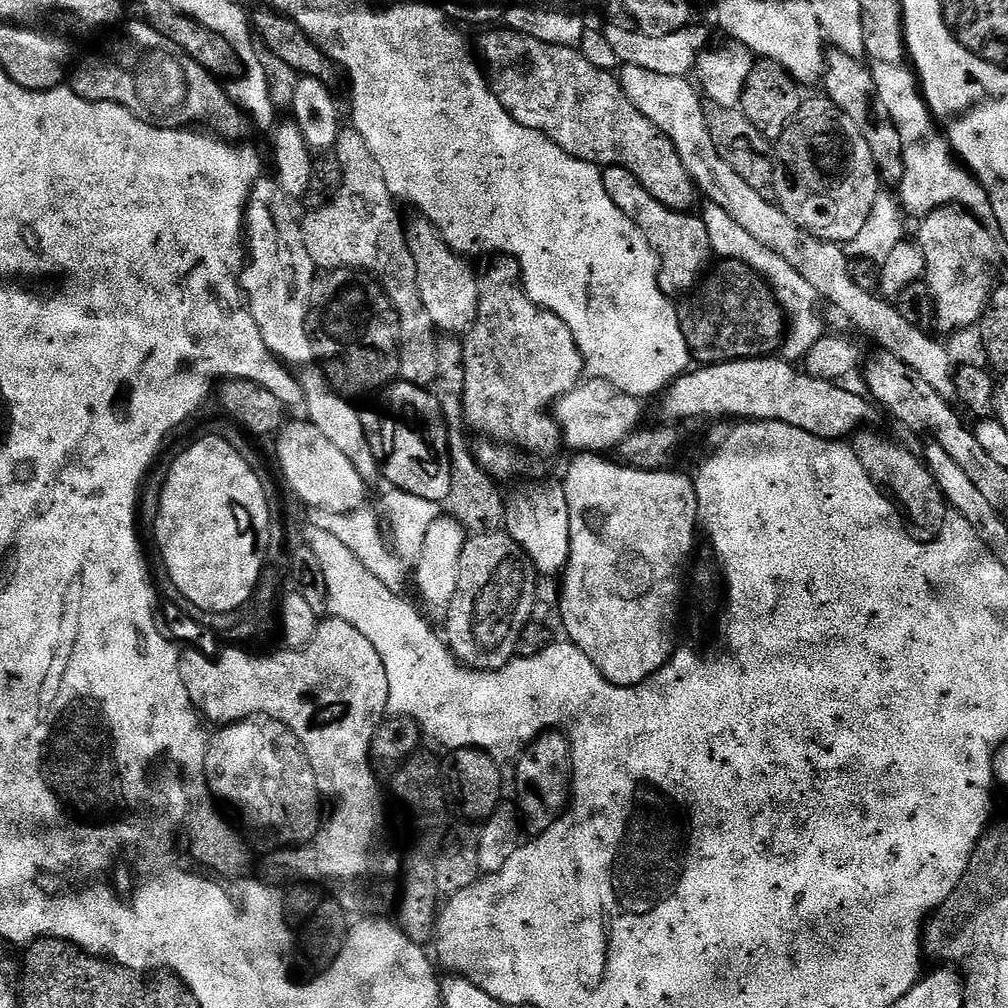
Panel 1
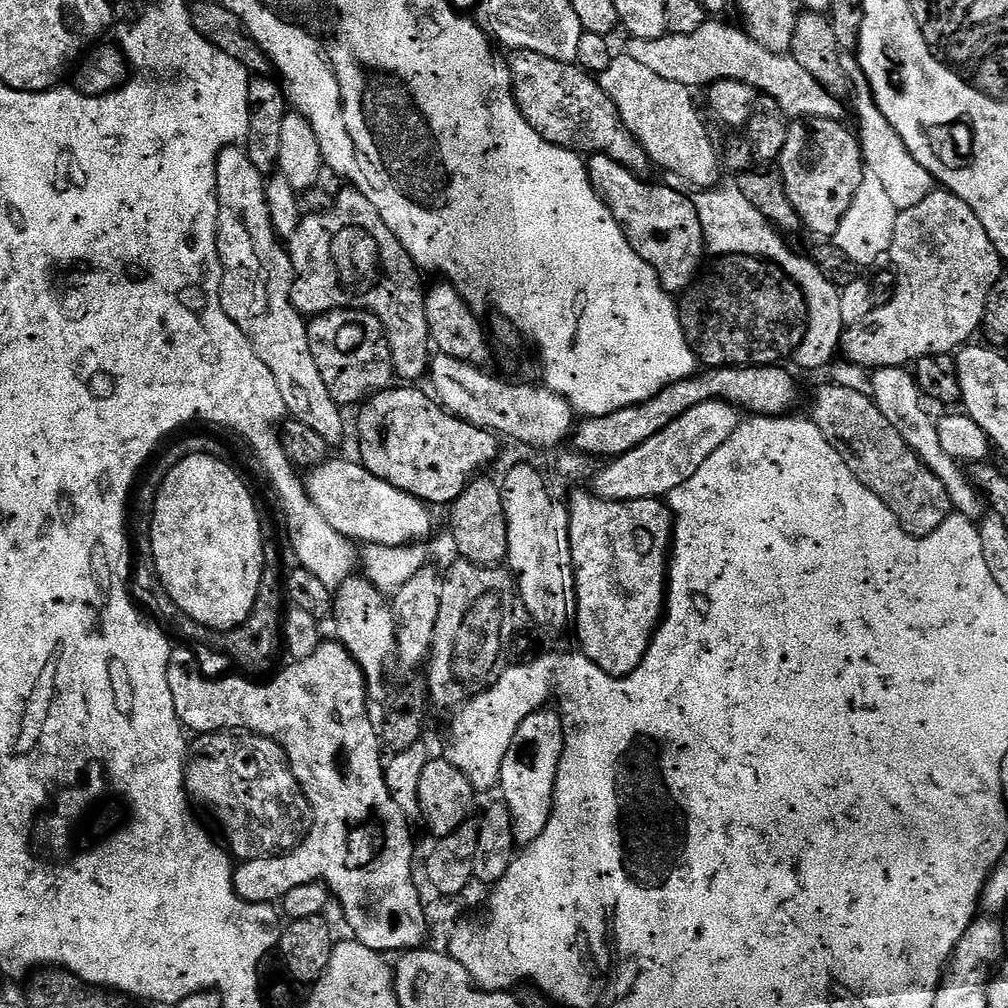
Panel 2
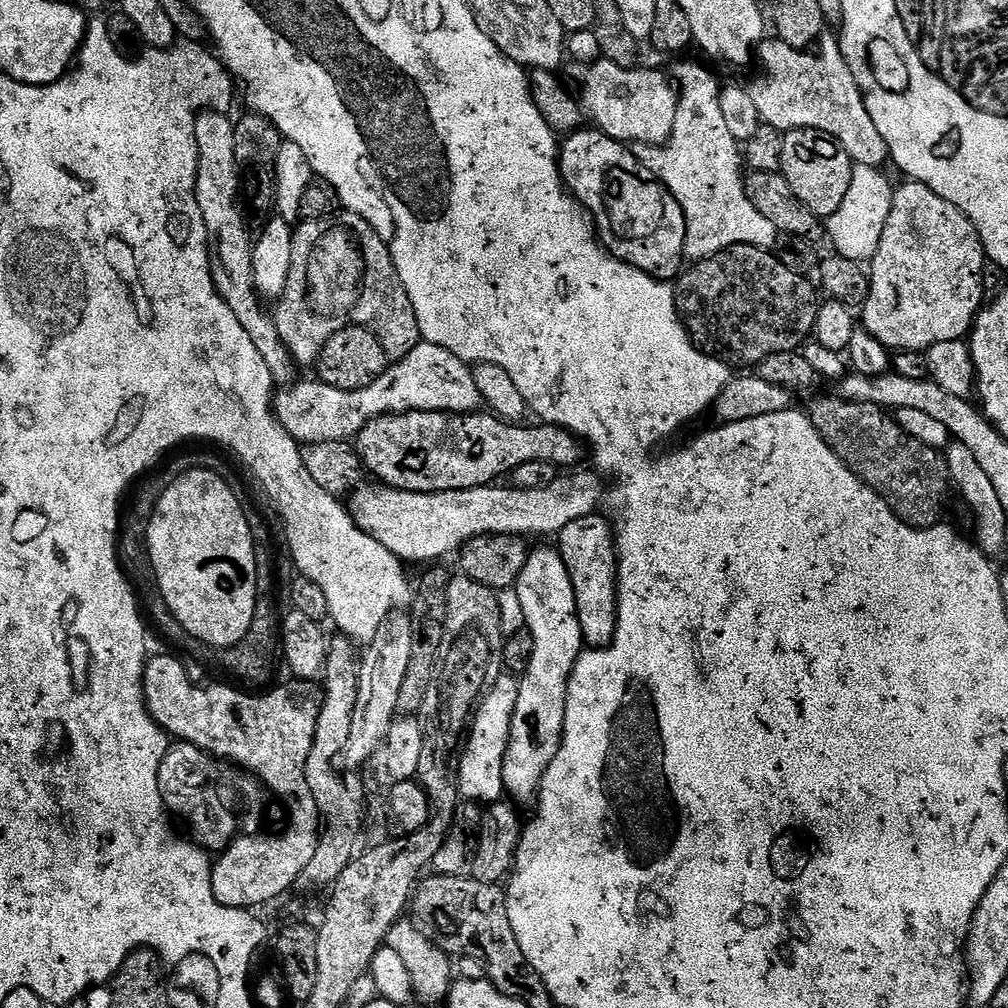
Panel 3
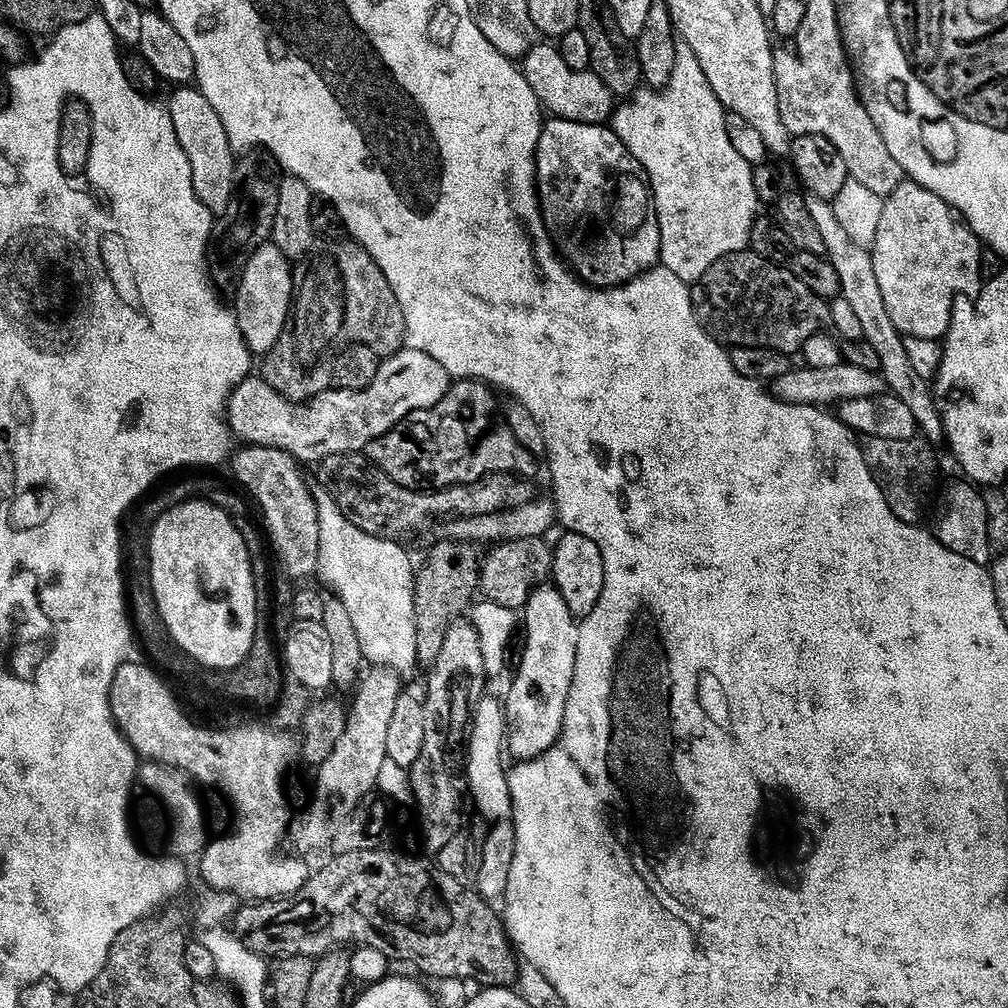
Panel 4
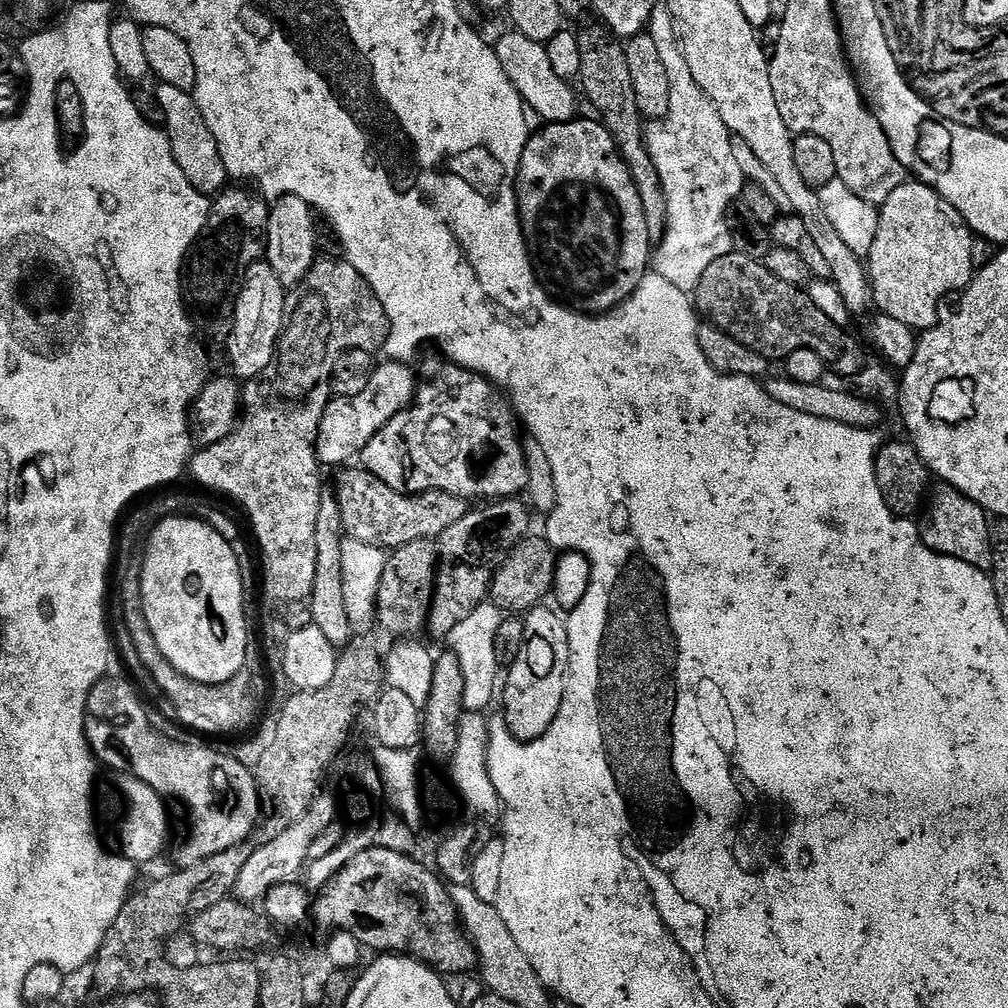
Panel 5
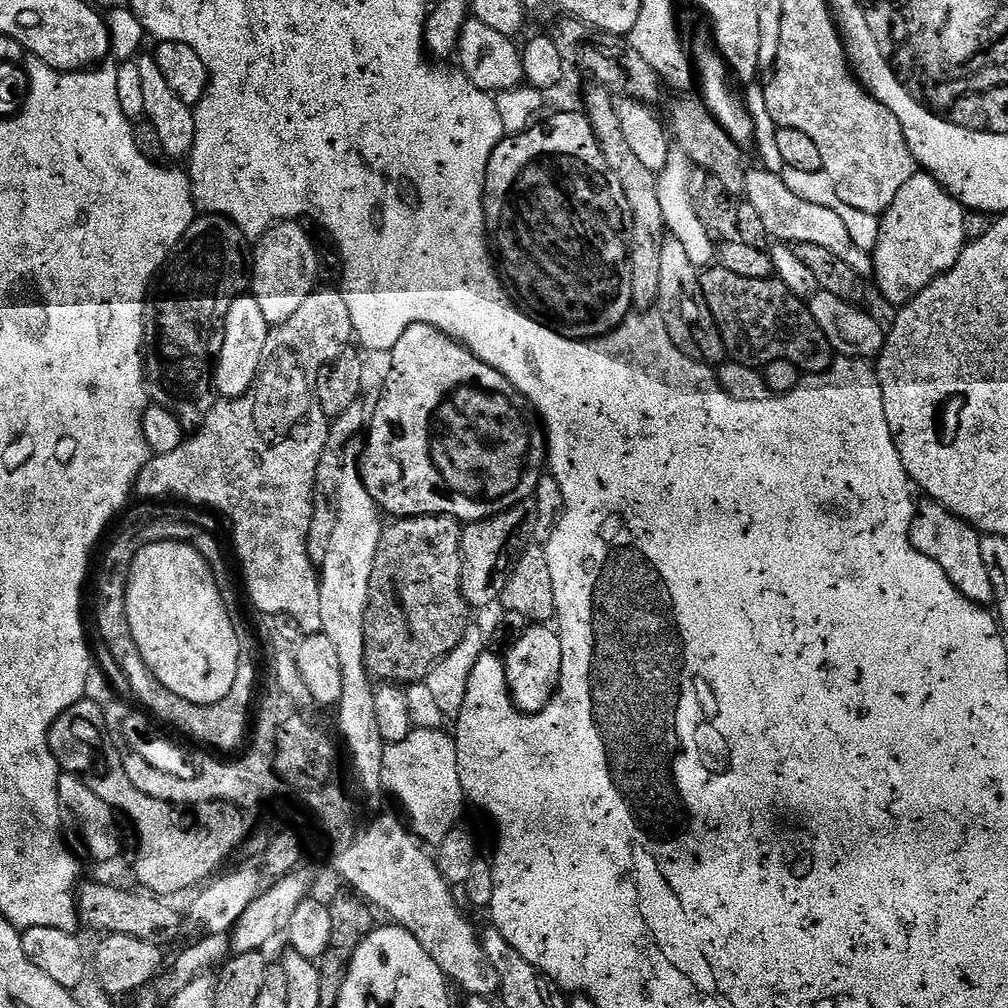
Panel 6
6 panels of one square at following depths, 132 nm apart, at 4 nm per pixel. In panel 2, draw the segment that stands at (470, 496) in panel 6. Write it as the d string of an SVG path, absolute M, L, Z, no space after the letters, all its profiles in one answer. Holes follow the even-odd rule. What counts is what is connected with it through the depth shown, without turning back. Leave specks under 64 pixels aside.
M784 366L709 368L695 376L687 376L684 380L674 382L668 388L663 388L657 396L650 398L645 404L626 406L605 416L581 419L574 432L574 441L576 440L574 448L577 452L607 462L642 446L646 438L654 438L654 434L666 430L666 426L674 422L674 418L686 414L686 410L707 400L724 400L728 404L735 404L737 408L752 416L786 416L793 411L792 407L795 406L799 396L796 380L784 369ZM393 386L377 392L371 400L359 409L360 412L360 456L359 463L369 472L382 478L390 486L402 490L407 496L423 500L429 506L451 505L462 494L467 484L487 464L496 460L501 441L487 428L476 428L464 420L449 414L437 404L427 391L419 392L416 386Z

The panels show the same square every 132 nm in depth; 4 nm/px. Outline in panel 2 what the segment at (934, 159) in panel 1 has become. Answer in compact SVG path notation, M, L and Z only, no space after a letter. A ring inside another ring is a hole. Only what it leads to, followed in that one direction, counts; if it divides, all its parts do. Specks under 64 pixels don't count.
M844 50L841 51L840 61L850 85L850 92L856 95L852 104L856 107L857 118L860 119L858 139L860 152L864 155L865 168L874 170L875 176L882 181L882 186L886 189L890 202L894 202L897 213L910 210L910 206L918 206L918 202L922 202L922 198L926 198L934 191L932 176L925 168L918 166L918 162L914 162L914 158L906 150L906 142L902 142L902 138L898 138L894 126L890 126L890 122L886 122L882 110L878 110L872 97L872 91L868 89L866 74L862 74L860 69L859 60L851 51Z

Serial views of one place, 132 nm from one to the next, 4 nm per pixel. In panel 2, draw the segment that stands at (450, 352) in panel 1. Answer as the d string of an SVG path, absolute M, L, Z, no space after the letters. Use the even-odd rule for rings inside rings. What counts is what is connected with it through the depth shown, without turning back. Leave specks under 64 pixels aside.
M480 474L472 479L464 487L458 499L452 501L450 505L450 511L452 511L450 531L458 544L460 559L490 568L503 565L507 561L508 523L502 506L499 483L484 475L488 474Z

